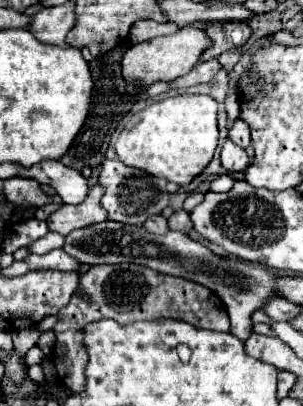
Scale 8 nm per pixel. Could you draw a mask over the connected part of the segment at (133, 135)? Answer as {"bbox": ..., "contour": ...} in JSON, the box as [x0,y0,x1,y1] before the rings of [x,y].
{"bbox":[117,95,217,185],"contour":[[[175,95],[131,117],[117,139],[117,155],[129,167],[177,185],[189,185],[213,159],[217,141],[217,101],[209,95]]]}

